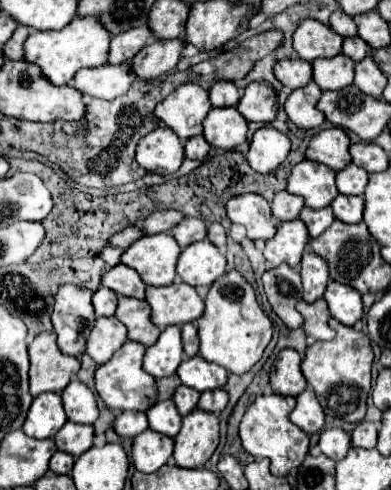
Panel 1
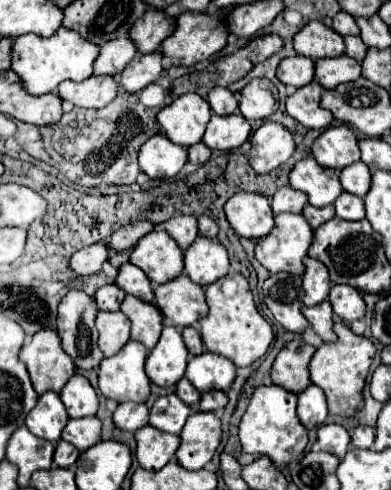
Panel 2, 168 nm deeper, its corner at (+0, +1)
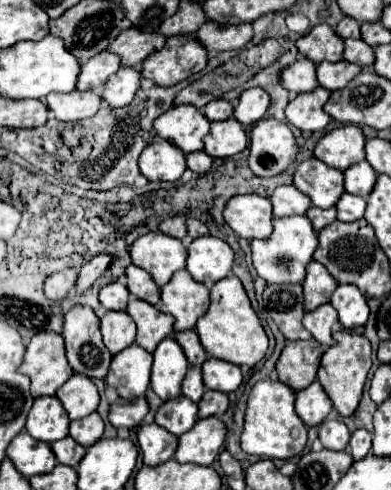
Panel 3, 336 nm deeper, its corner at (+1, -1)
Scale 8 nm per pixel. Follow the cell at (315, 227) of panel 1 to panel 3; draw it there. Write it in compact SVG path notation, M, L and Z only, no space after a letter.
M309 207L307 217L309 217L313 229L315 229L315 231L321 231L323 227L327 227L329 223L335 221L335 207L331 207L331 209L317 209L317 207Z

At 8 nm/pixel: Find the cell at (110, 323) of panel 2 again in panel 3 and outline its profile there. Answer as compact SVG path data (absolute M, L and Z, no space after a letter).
M107 311L101 317L103 343L111 355L117 355L135 341L135 323L125 311Z

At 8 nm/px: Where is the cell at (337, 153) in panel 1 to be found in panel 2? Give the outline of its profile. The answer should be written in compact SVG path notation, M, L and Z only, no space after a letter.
M348 125L328 127L312 145L312 155L322 167L344 169L360 159L358 139Z

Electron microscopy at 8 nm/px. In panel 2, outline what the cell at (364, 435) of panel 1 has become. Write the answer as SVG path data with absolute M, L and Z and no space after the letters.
M358 425L352 433L352 445L358 449L368 449L374 443L374 431L366 425Z

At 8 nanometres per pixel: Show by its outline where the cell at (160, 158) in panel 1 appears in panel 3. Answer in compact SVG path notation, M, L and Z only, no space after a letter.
M165 139L153 141L139 157L139 169L149 181L177 181L185 165L185 153Z

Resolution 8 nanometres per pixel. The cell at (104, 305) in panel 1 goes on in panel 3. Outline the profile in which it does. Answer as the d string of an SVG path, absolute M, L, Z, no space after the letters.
M117 281L117 283L105 285L99 291L99 301L109 311L125 311L127 301L129 301L129 291L127 291L127 287L123 283Z

